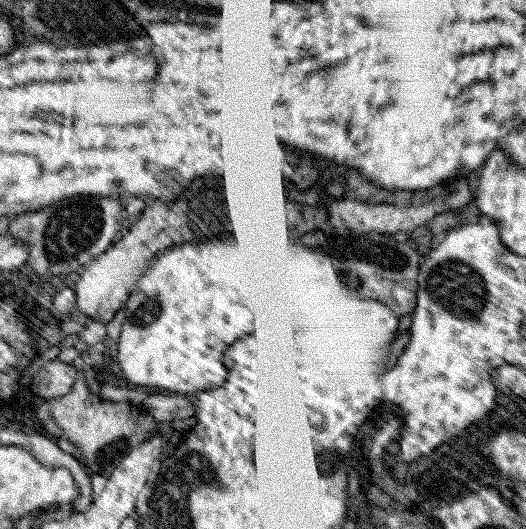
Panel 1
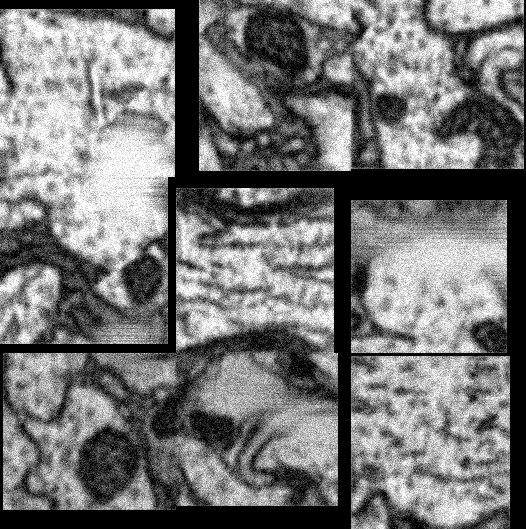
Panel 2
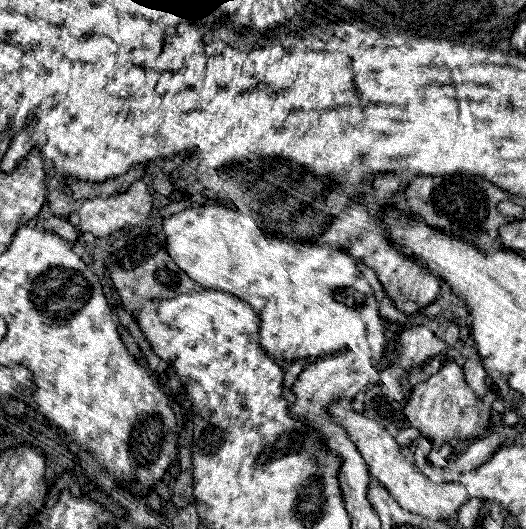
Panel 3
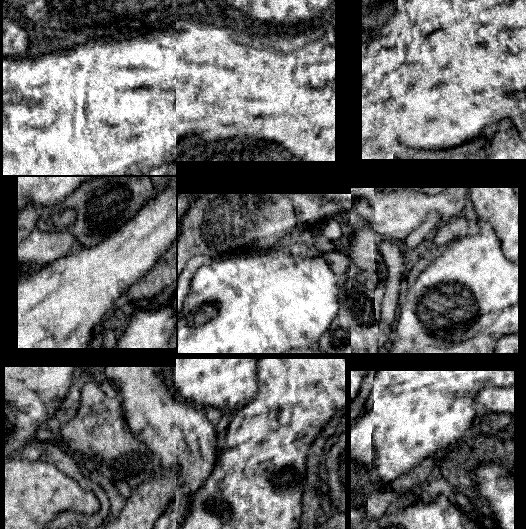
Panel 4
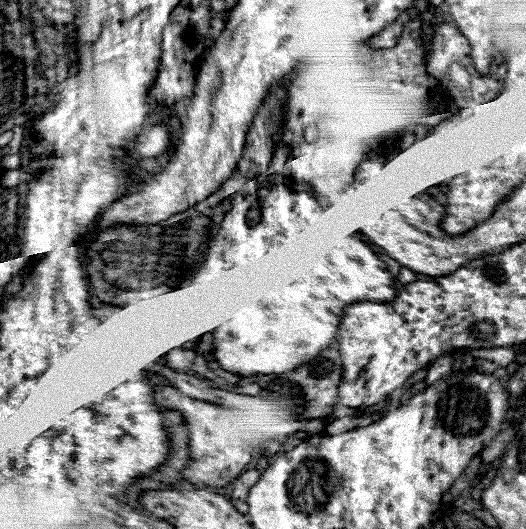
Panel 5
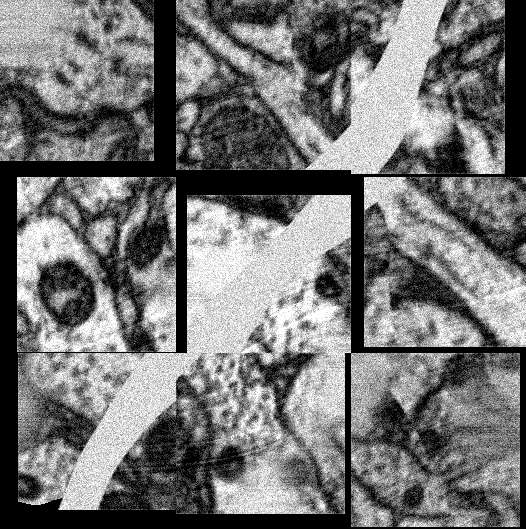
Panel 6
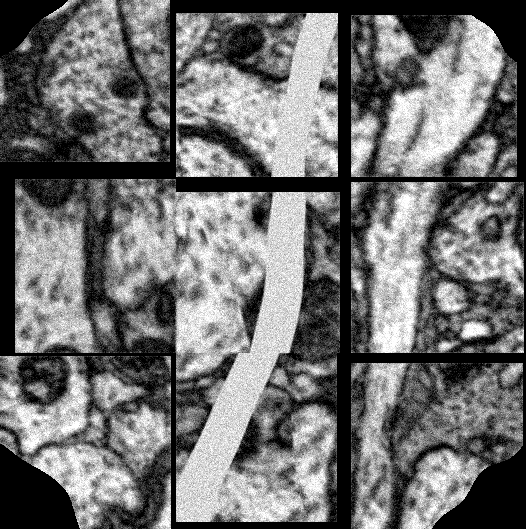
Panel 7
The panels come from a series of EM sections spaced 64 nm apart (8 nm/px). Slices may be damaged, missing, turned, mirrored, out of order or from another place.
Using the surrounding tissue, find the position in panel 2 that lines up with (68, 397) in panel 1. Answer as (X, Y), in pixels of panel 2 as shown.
(254, 368)

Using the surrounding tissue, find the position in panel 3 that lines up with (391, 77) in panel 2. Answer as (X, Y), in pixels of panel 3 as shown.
(222, 402)

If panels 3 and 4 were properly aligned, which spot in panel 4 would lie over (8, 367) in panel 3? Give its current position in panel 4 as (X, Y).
(491, 389)

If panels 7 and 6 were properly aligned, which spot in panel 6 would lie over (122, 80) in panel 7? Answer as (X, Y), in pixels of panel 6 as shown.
(297, 481)

